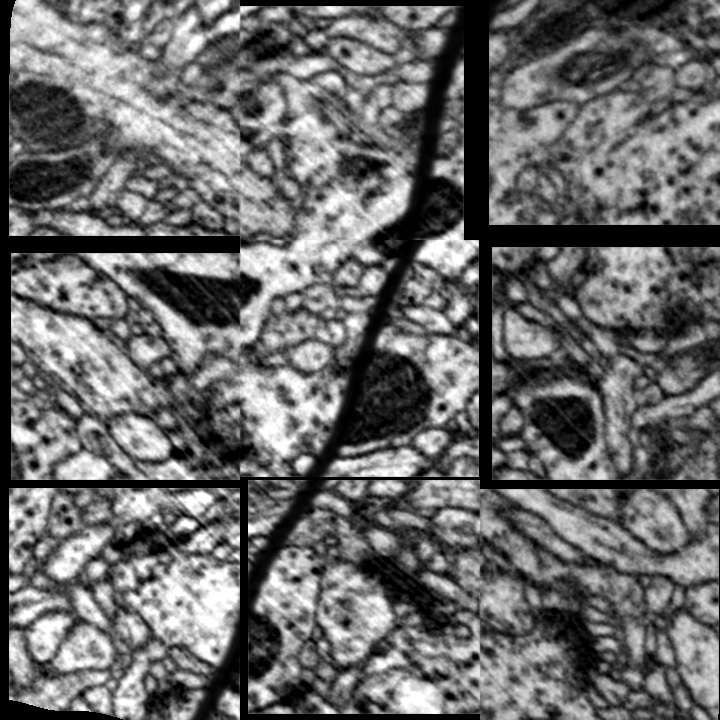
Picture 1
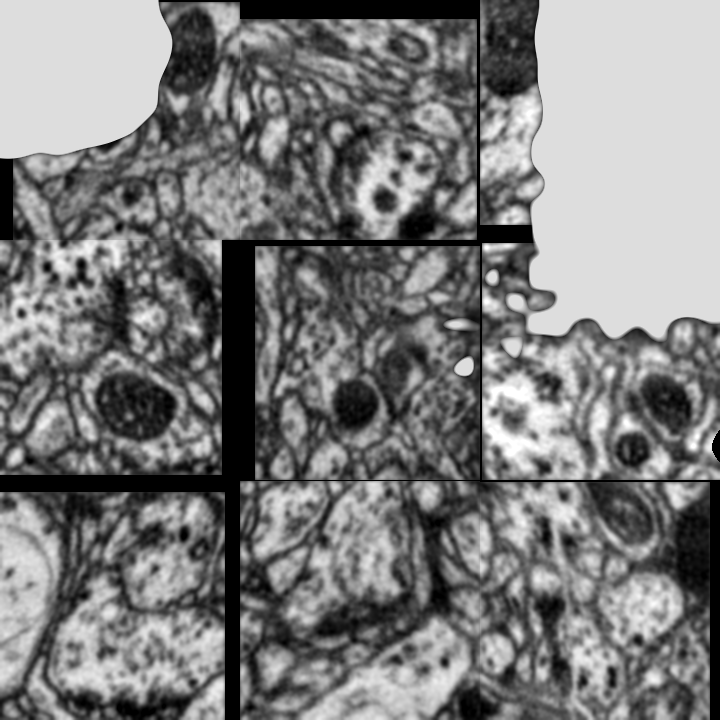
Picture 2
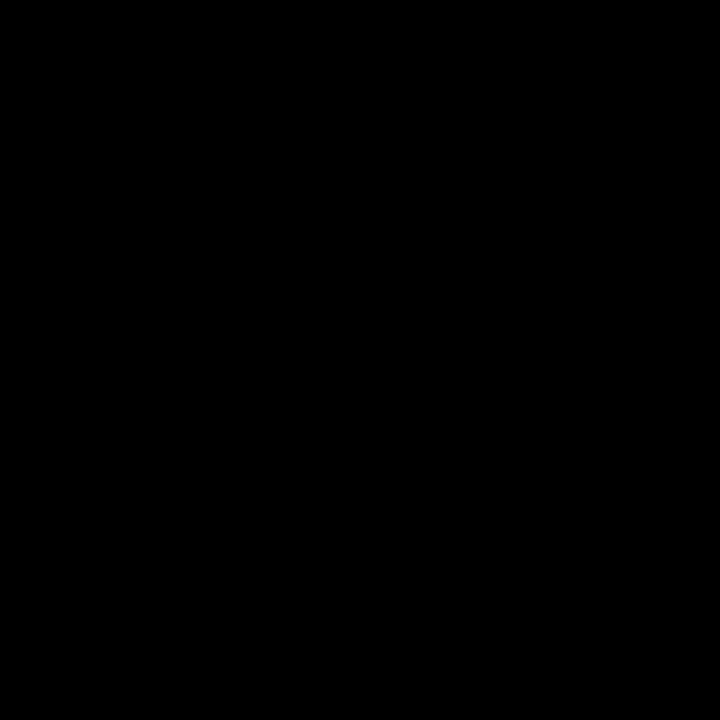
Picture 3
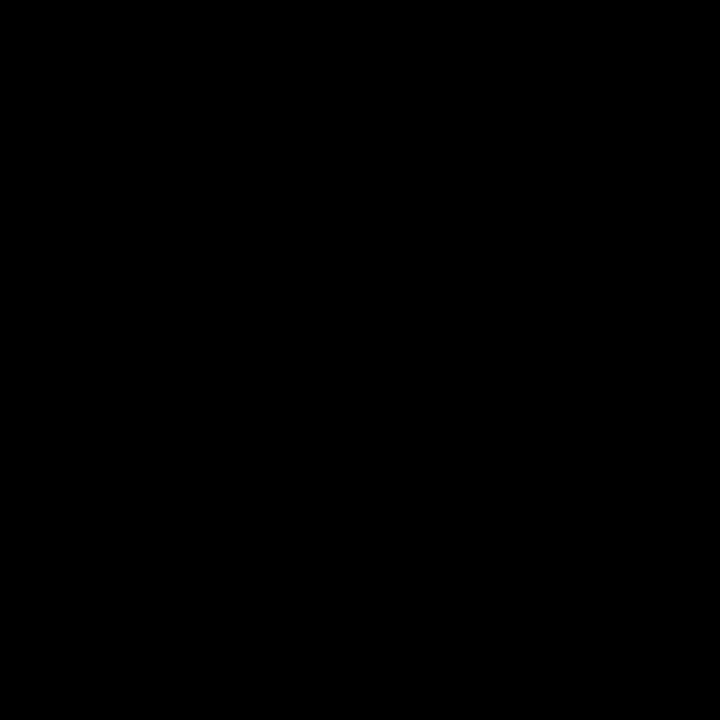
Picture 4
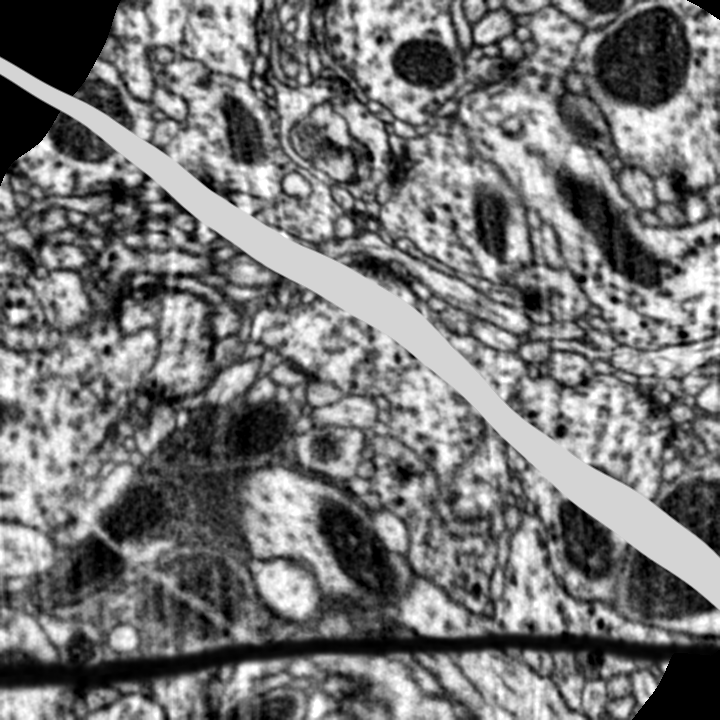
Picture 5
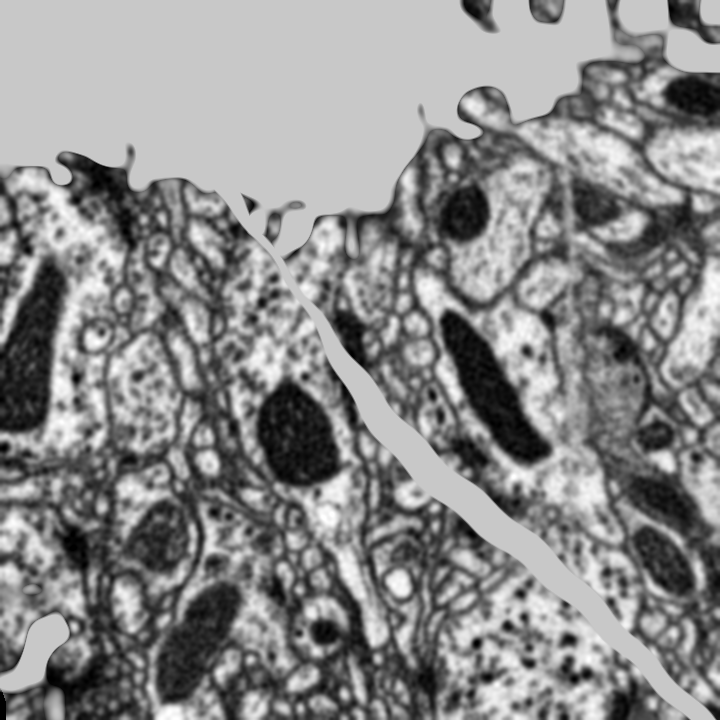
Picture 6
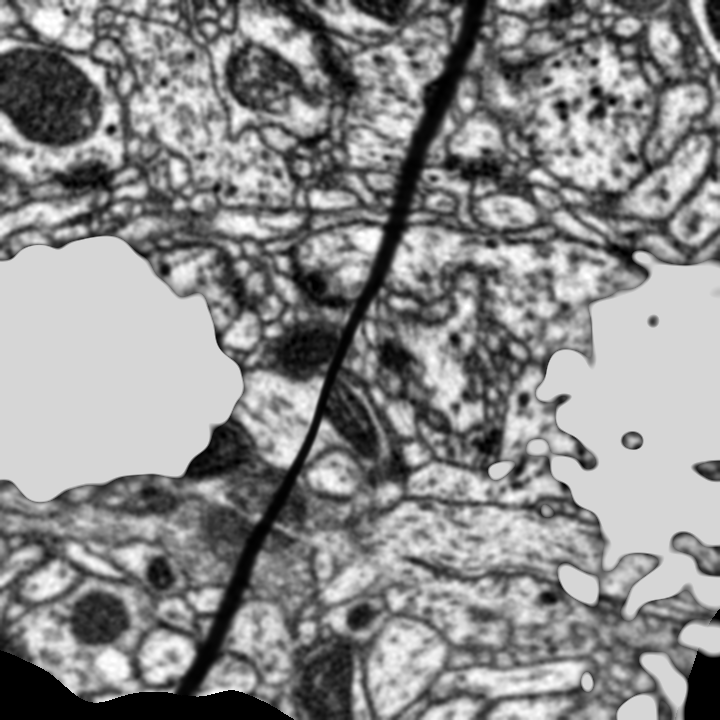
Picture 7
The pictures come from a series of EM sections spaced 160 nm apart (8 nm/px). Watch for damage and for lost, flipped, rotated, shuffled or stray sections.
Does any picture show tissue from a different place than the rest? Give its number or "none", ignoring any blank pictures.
none

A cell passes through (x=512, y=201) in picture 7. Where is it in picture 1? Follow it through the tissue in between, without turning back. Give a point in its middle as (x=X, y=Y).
(x=142, y=439)

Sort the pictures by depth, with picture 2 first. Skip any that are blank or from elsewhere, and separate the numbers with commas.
2, 1, 6, 5, 7

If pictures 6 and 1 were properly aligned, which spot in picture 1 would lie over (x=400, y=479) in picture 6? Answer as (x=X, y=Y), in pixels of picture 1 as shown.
(x=436, y=302)

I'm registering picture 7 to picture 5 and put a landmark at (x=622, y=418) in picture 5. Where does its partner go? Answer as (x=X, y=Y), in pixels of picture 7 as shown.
(x=604, y=279)

